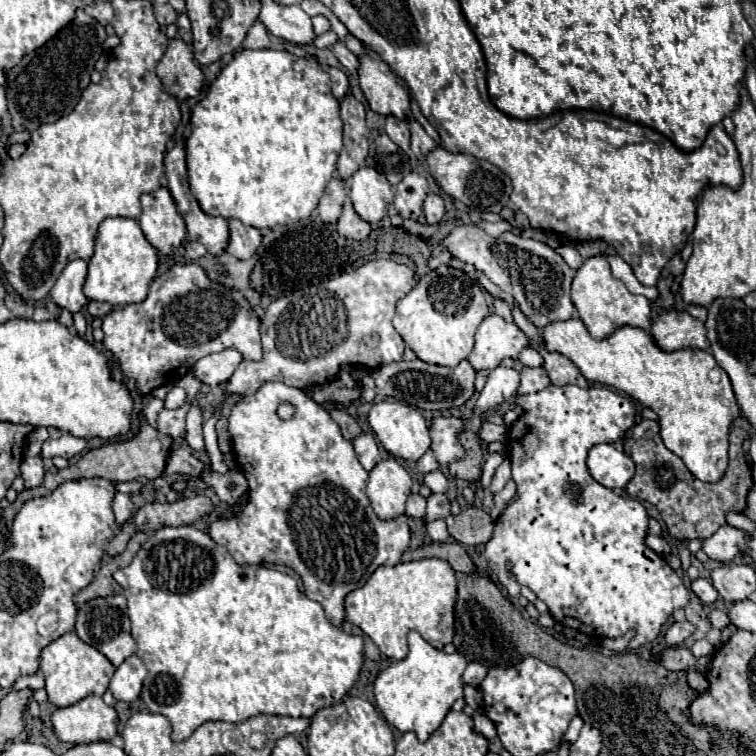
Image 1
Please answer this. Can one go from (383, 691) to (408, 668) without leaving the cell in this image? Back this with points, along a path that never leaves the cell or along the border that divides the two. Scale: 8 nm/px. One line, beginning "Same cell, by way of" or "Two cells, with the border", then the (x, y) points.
Same cell, by way of (386, 691)

